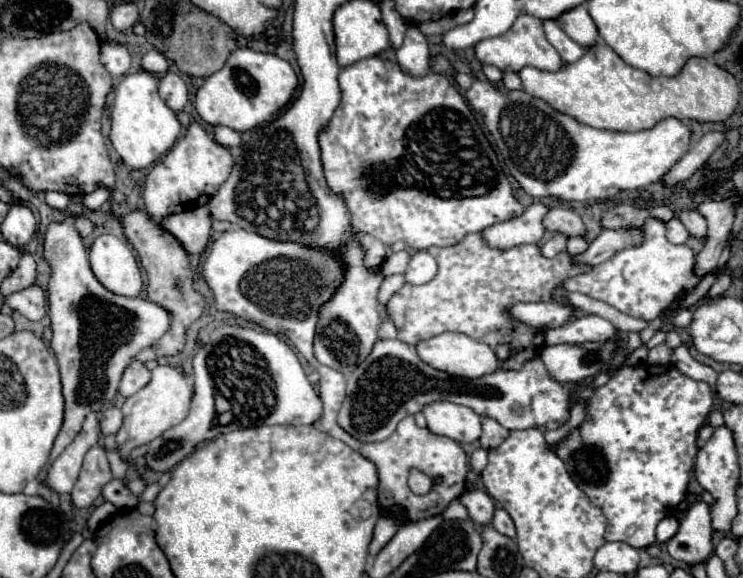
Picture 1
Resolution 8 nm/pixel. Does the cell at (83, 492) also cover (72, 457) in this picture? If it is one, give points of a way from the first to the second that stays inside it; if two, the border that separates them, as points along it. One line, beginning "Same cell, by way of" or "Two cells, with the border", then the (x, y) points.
Two cells, with the border (70, 495), (76, 481), (78, 481), (79, 472), (82, 470), (86, 453), (94, 445), (101, 443)

